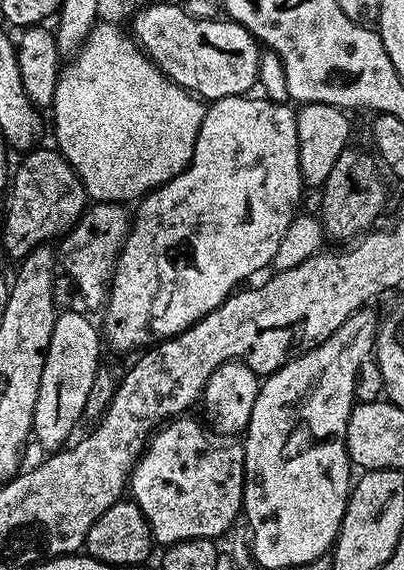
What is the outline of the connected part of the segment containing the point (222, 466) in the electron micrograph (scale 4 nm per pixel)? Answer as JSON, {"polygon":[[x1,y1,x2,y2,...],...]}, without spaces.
{"polygon":[[190,416,173,418,165,426,167,437,155,436,130,470,129,496,146,517,153,540,162,547,201,537,221,538,243,512,245,444,237,436,215,433]]}

